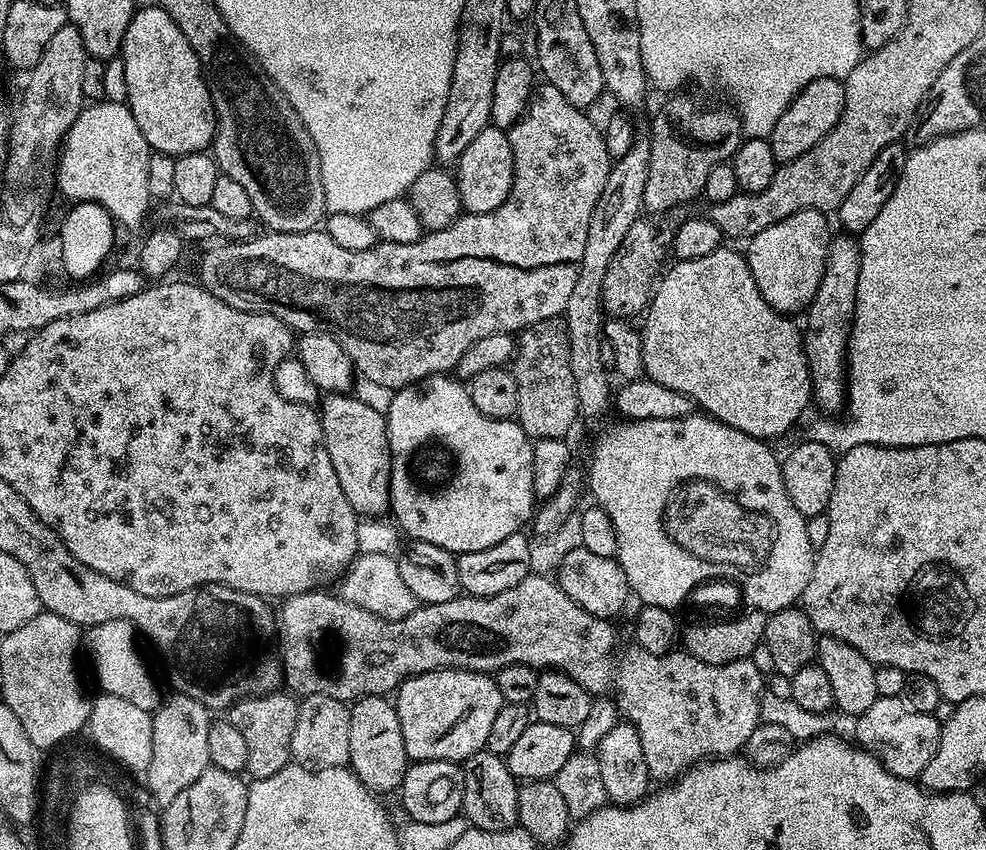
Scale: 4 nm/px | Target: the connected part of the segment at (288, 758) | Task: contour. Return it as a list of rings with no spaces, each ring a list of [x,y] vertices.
[[[269,690],[259,696],[245,696],[226,712],[226,719],[238,726],[246,742],[246,772],[252,780],[270,778],[270,774],[278,774],[278,770],[293,763],[294,726],[298,726],[300,705],[295,695],[280,691]]]

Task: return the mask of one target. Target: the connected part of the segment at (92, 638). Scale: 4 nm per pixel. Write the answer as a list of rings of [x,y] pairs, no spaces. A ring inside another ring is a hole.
[[[111,620],[89,627],[86,632],[86,644],[92,651],[92,664],[96,667],[96,680],[103,691],[110,696],[126,698],[126,702],[134,702],[141,710],[155,713],[162,703],[160,688],[152,677],[150,669],[144,665],[140,657],[140,648],[136,645],[138,633],[129,620]]]

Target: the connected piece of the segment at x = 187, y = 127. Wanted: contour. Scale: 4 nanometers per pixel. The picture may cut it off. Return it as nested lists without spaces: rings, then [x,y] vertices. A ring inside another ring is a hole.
[[[153,6],[133,15],[126,30],[122,61],[124,60],[124,88],[128,91],[126,103],[138,122],[138,130],[146,138],[152,152],[164,152],[167,156],[181,156],[191,152],[203,152],[216,137],[216,111],[212,105],[210,85],[200,60],[194,54],[190,42],[165,8]]]

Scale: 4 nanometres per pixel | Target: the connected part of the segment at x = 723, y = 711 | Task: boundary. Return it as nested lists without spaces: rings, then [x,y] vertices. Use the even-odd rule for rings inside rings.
[[[629,646],[620,656],[620,661],[612,668],[612,684],[617,688],[614,694],[614,701],[619,708],[619,715],[623,717],[627,723],[633,724],[638,730],[638,738],[642,742],[642,754],[644,761],[648,767],[648,775],[653,781],[668,782],[685,771],[693,762],[699,761],[701,758],[728,758],[733,754],[739,753],[745,747],[747,739],[750,738],[756,727],[760,726],[762,719],[760,717],[760,700],[761,695],[765,691],[764,680],[760,677],[760,668],[755,664],[755,659],[747,658],[730,662],[726,665],[708,665],[706,662],[700,661],[685,650],[673,650],[662,654],[650,654],[646,650],[635,646]]]

